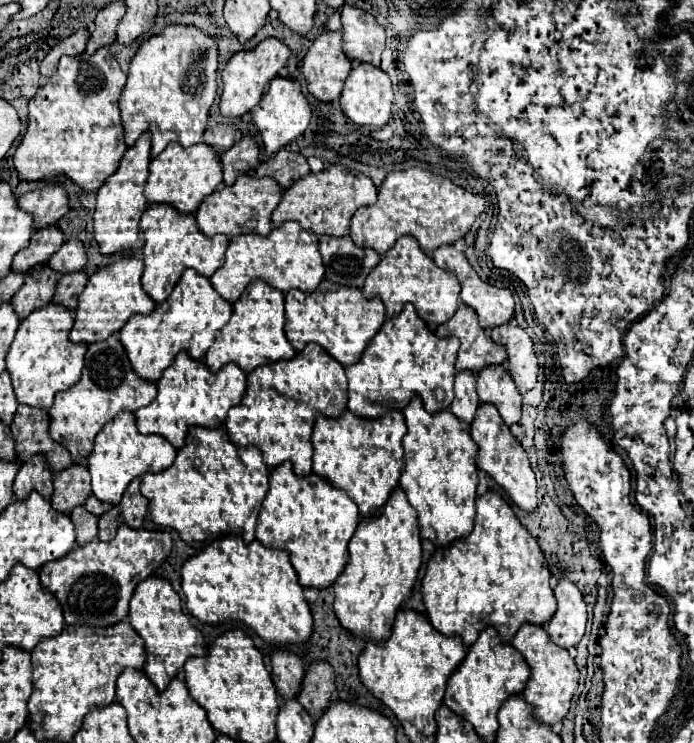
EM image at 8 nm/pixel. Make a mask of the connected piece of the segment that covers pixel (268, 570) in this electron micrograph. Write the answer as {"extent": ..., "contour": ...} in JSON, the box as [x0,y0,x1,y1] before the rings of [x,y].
{"extent":[182,536,312,646],"contour":[[[222,536],[204,546],[182,566],[182,592],[186,594],[188,612],[208,624],[240,620],[248,624],[260,638],[278,646],[300,644],[312,634],[310,604],[304,600],[302,586],[290,564],[290,554],[286,550],[268,548],[258,540],[246,544],[242,536]]]}

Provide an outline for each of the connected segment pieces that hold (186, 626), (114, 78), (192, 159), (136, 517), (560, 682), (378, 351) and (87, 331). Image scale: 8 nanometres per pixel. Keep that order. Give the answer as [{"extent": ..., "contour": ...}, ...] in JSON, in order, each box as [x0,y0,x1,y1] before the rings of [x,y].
[{"extent":[128,576,206,692],"contour":[[[148,576],[148,580],[142,580],[142,584],[136,586],[136,592],[130,600],[128,620],[144,640],[144,648],[148,656],[144,664],[144,672],[160,688],[160,692],[162,688],[168,686],[168,680],[178,674],[186,658],[202,656],[206,652],[202,632],[190,622],[190,616],[182,610],[180,596],[174,592],[172,584],[166,578]]]},{"extent":[14,48,126,192],"contour":[[[98,48],[94,54],[62,56],[58,70],[48,82],[38,88],[36,96],[28,102],[28,128],[14,154],[14,166],[24,180],[54,180],[66,176],[74,180],[82,190],[96,192],[108,176],[112,176],[126,152],[124,126],[120,120],[118,98],[124,86],[126,74],[122,72],[116,56],[110,48]]]},{"extent":[144,144,222,214],"contour":[[[168,144],[160,156],[156,156],[150,164],[150,176],[146,180],[144,196],[148,202],[168,202],[174,204],[184,214],[192,214],[198,210],[204,196],[218,190],[222,184],[222,160],[220,152],[210,144],[194,144],[184,148],[180,144]]]},{"extent":[98,478,148,542],"contour":[[[134,478],[126,488],[120,504],[112,506],[106,514],[100,516],[98,538],[106,542],[112,540],[120,524],[128,524],[130,528],[140,528],[146,512],[148,512],[148,500],[144,500],[140,492],[140,478]]]},{"extent":[512,624,578,726],"contour":[[[536,624],[520,626],[520,630],[512,638],[512,646],[516,646],[522,652],[522,656],[526,658],[526,662],[530,666],[530,678],[528,678],[528,684],[526,684],[522,696],[528,704],[534,706],[536,720],[550,724],[550,726],[554,722],[560,722],[568,714],[570,700],[578,688],[578,666],[576,666],[576,662],[570,658],[566,648],[554,644],[548,638],[548,632]]]},{"extent":[346,304,458,418],"contour":[[[406,304],[404,310],[392,318],[386,318],[386,322],[382,324],[382,328],[376,332],[376,336],[368,342],[368,346],[362,352],[362,358],[352,364],[346,366],[346,378],[348,378],[348,392],[350,392],[350,410],[356,416],[362,418],[378,418],[388,410],[388,402],[392,400],[398,408],[404,408],[410,398],[416,394],[422,398],[424,408],[428,412],[440,412],[450,408],[452,398],[454,398],[454,376],[456,376],[456,368],[454,368],[454,360],[456,360],[456,352],[458,352],[458,338],[456,336],[448,336],[448,338],[438,338],[424,320],[420,320],[416,308],[412,304]]]},{"extent":[70,256,156,342],"contour":[[[122,256],[114,264],[98,270],[90,276],[84,292],[78,296],[78,308],[74,316],[74,328],[70,330],[72,342],[96,342],[106,340],[112,332],[118,332],[132,314],[148,314],[156,306],[150,296],[146,296],[140,276],[142,276],[142,260],[134,256]]]}]

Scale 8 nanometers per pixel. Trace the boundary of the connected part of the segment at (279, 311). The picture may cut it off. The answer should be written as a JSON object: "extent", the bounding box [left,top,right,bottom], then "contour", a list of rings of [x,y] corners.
{"extent":[204,280,296,372],"contour":[[[254,280],[244,290],[244,296],[234,302],[234,312],[228,324],[218,332],[214,344],[210,346],[204,362],[212,372],[218,372],[220,366],[236,362],[244,372],[252,368],[274,364],[276,360],[288,360],[296,354],[284,332],[284,294],[272,288],[266,280]]]}

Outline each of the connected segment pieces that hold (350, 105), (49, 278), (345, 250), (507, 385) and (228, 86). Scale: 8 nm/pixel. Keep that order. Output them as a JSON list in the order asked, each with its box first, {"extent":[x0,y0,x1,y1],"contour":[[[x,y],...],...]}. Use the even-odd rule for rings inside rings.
[{"extent":[340,62,392,130],"contour":[[[356,62],[344,82],[344,90],[340,94],[340,106],[344,114],[358,126],[368,128],[368,130],[378,130],[382,128],[390,118],[392,118],[392,84],[390,76],[368,64],[368,62]]]},{"extent":[12,264,58,320],"contour":[[[38,264],[26,272],[24,286],[12,298],[12,306],[20,316],[20,320],[26,318],[28,312],[52,302],[56,282],[58,272],[54,272],[48,264]]]},{"extent":[320,236,380,288],"contour":[[[320,236],[320,254],[328,280],[358,288],[362,288],[364,278],[380,260],[376,250],[356,246],[350,236]]]},{"extent":[478,364,522,426],"contour":[[[506,364],[484,366],[478,372],[478,396],[480,396],[480,402],[494,404],[508,426],[520,420],[522,396]]]},{"extent":[220,38,290,118],"contour":[[[264,38],[256,48],[236,52],[222,70],[224,90],[220,96],[220,112],[228,118],[244,116],[246,112],[250,112],[260,102],[264,88],[270,84],[270,80],[288,64],[290,54],[290,48],[278,38]]]}]

